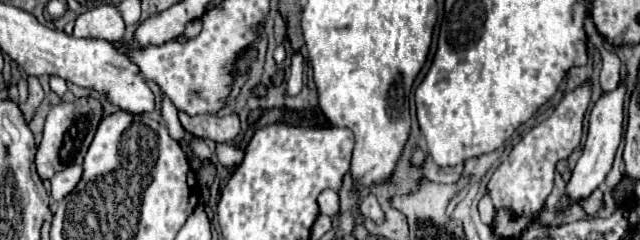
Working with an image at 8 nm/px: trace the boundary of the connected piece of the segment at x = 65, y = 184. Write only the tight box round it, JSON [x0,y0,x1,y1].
[51,163,83,200]

